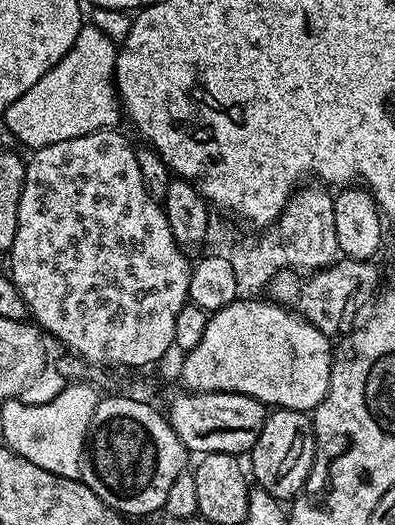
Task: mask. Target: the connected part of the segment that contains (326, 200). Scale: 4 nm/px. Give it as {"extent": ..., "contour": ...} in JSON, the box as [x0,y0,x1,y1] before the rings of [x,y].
{"extent":[276,186,340,273],"contour":[[[323,186],[297,188],[276,224],[288,267],[299,273],[313,273],[336,263],[340,255],[335,230],[333,194]]]}

